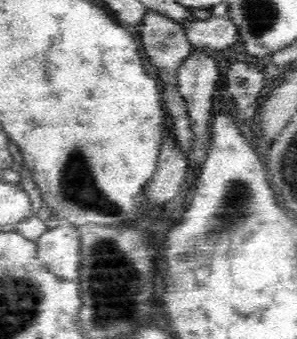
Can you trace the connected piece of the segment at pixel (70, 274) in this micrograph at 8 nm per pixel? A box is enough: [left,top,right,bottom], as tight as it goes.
[36,222,81,284]

